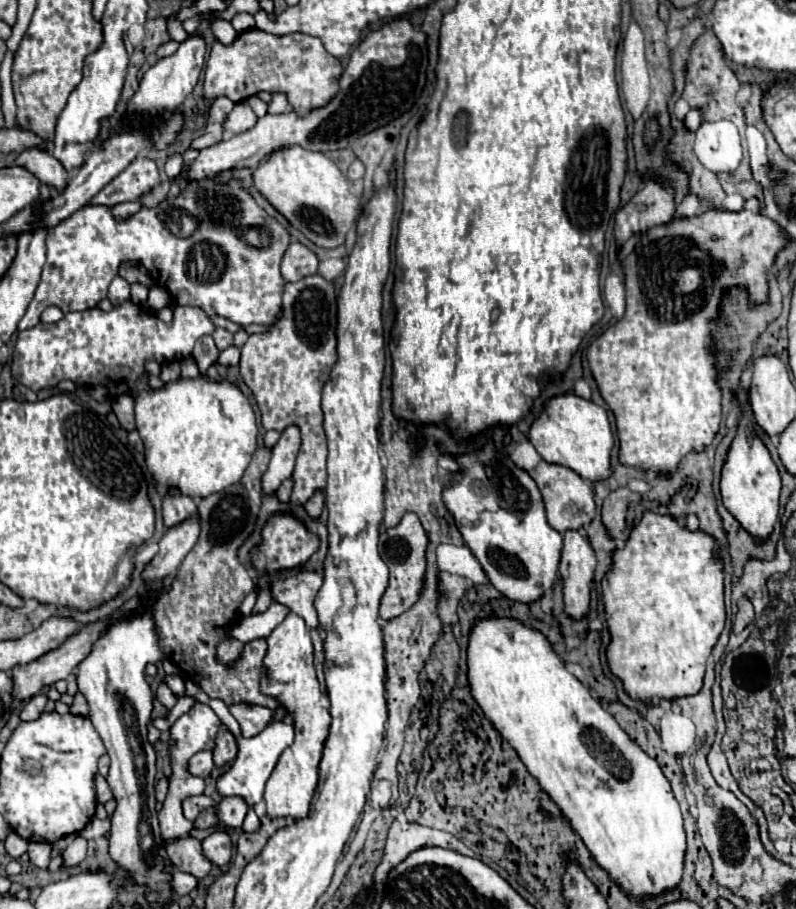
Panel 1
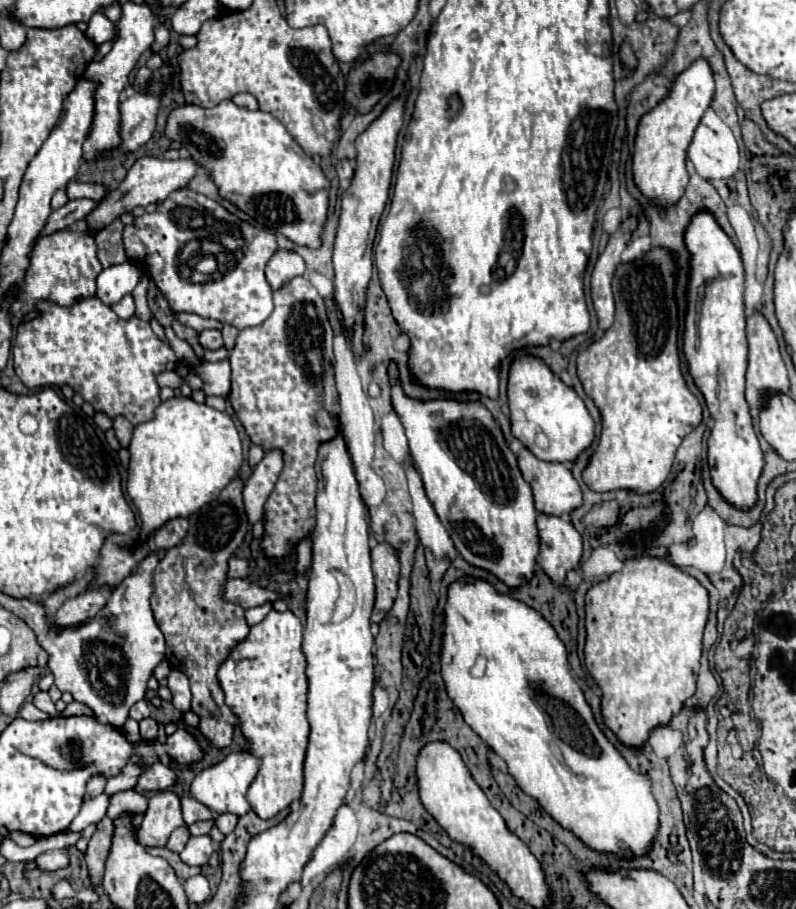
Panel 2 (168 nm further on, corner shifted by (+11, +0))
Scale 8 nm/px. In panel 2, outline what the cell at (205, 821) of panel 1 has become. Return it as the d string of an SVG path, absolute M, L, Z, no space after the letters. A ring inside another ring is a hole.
M183 825L183 827L177 827L173 833L171 833L171 837L169 837L169 841L167 841L167 847L171 849L171 851L175 851L175 853L181 853L183 851L183 847L185 847L185 843L189 841L189 837L191 837L191 833L189 833L189 829Z

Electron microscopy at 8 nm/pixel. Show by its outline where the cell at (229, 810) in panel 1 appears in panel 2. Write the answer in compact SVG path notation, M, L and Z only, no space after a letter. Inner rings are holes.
M207 819L207 821L197 821L193 825L189 825L191 835L207 835L211 831L211 827L215 825L215 819Z

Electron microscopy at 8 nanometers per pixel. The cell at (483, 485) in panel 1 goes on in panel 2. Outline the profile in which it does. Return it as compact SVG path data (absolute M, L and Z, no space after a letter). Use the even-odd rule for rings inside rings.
M391 365L389 375L393 379L393 407L399 415L407 439L409 451L423 479L427 499L433 503L435 513L447 533L451 535L459 555L473 567L485 569L501 579L509 587L519 587L533 577L537 555L539 555L539 531L537 531L537 509L533 507L533 495L529 483L521 477L517 459L505 443L499 423L481 403L461 401L413 401L403 395L397 385L397 369Z

